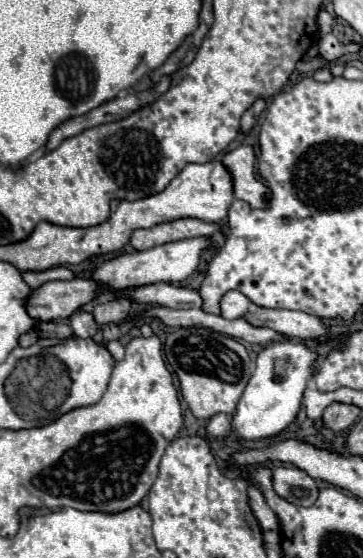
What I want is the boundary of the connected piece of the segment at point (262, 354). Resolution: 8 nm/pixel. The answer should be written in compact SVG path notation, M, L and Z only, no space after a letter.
M294 340L272 342L258 352L256 370L232 418L232 428L240 434L240 438L258 440L276 436L296 418L302 406L302 394L306 390L306 384L316 374L316 360L316 350Z

